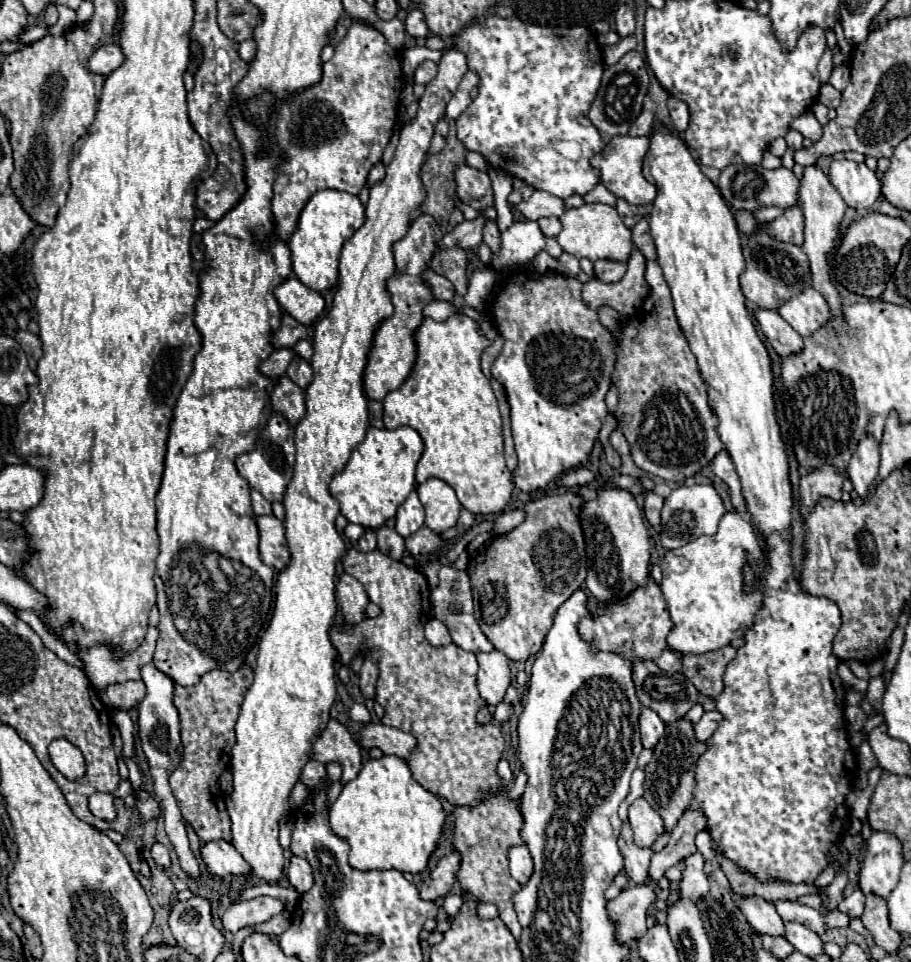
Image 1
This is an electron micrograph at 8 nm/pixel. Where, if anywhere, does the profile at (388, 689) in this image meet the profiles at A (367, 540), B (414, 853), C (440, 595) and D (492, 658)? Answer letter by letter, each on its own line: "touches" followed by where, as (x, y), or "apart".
A: touches (365, 550)
B: touches (419, 782)
C: touches (430, 603)
D: touches (476, 681)

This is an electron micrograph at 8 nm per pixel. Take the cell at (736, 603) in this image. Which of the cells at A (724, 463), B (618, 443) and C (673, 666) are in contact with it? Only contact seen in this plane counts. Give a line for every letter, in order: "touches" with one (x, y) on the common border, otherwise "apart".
A: touches (739, 512)
B: apart
C: touches (673, 650)

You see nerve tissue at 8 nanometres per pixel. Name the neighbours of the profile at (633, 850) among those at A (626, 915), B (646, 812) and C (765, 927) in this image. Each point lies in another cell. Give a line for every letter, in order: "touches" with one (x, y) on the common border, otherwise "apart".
A: touches (642, 883)
B: touches (633, 839)
C: apart

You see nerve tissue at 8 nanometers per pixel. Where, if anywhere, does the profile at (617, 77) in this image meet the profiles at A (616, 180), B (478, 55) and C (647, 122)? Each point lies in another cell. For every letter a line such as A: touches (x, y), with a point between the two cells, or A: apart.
A: touches (616, 135)
B: touches (589, 109)
C: touches (634, 120)

